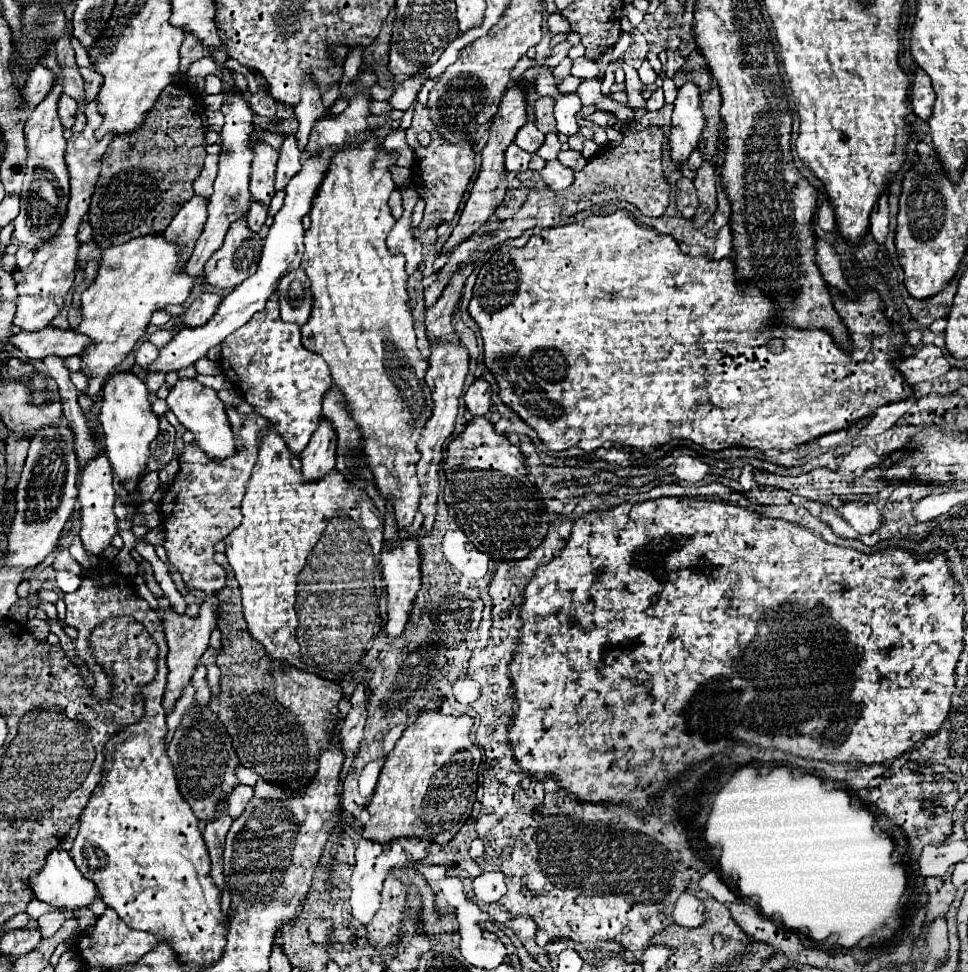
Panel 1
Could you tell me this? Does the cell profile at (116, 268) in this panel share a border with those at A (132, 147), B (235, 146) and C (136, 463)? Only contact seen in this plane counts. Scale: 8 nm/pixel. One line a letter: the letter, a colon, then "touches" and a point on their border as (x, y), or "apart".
A: touches (130, 239)
B: touches (189, 274)
C: touches (101, 389)

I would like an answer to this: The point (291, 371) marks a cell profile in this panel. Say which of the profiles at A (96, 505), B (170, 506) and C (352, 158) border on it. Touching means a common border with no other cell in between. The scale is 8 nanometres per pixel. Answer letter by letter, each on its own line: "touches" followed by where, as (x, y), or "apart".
A: apart
B: touches (264, 418)
C: touches (318, 354)

